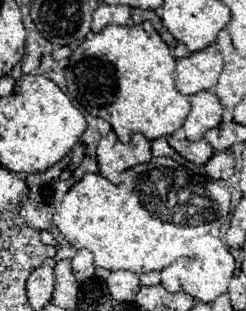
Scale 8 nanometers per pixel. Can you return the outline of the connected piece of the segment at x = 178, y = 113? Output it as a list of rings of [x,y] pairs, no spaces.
[[[149,22],[139,26],[111,24],[73,50],[65,72],[67,94],[89,114],[105,122],[109,114],[109,124],[121,142],[127,142],[133,132],[141,132],[149,140],[171,136],[185,124],[191,112],[189,98],[175,86],[175,66],[177,60],[169,46]]]

